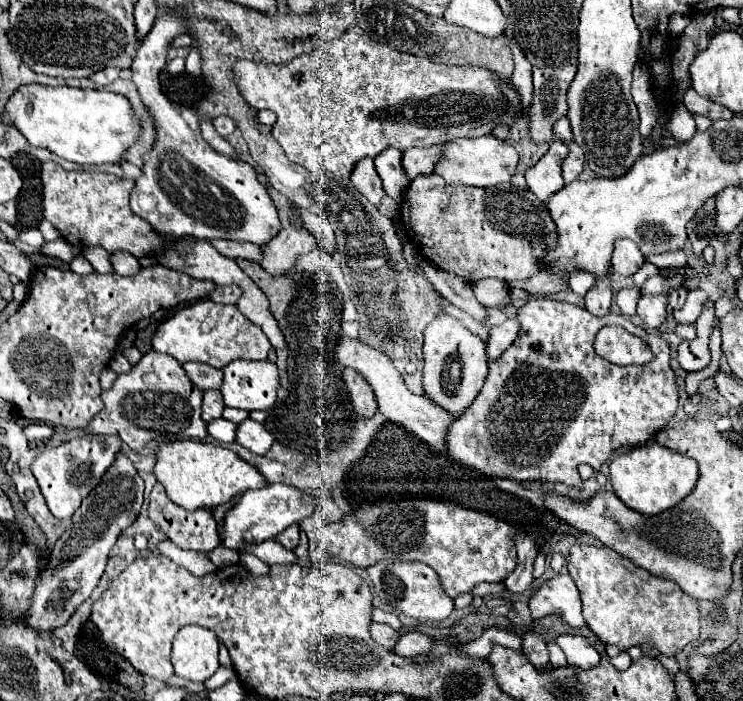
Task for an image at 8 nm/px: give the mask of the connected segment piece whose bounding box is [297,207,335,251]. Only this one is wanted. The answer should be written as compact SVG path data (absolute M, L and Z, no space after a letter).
M297 207L297 211L303 215L305 225L307 225L309 231L321 241L321 245L323 245L327 251L333 251L333 249L335 249L335 239L333 239L331 223L329 223L325 217L321 217L321 215L317 215L317 213L311 213L311 211L303 209L303 207Z

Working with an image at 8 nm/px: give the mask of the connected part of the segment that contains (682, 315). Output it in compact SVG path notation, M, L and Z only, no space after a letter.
M701 289L689 291L689 297L687 297L683 309L673 313L675 321L677 323L695 323L699 319L699 315L701 315L703 307L707 305L707 301L709 301L709 297L707 297L705 291L701 291Z

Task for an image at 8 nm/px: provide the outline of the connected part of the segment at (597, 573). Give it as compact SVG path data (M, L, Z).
M573 545L567 557L567 569L579 589L583 617L605 645L613 643L625 651L631 645L653 643L663 655L675 655L699 637L697 601L683 593L679 585L651 575L617 551L609 547Z

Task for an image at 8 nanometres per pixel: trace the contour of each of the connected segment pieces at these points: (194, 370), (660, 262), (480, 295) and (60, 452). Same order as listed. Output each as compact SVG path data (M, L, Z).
M183 363L183 369L187 371L189 379L199 387L199 389L219 389L221 387L221 371L207 367L205 363Z
M667 251L667 253L659 253L659 255L647 255L647 261L659 269L687 267L687 257L683 251Z
M485 279L479 283L473 283L473 293L477 301L485 307L497 307L499 303L509 303L511 297L507 293L507 283L497 279Z
M91 435L83 439L71 439L59 447L43 449L33 465L31 471L41 487L41 493L49 505L49 511L57 519L69 519L81 505L81 501L89 495L89 491L101 481L103 473L115 461L117 451L121 449L121 439L109 435Z

